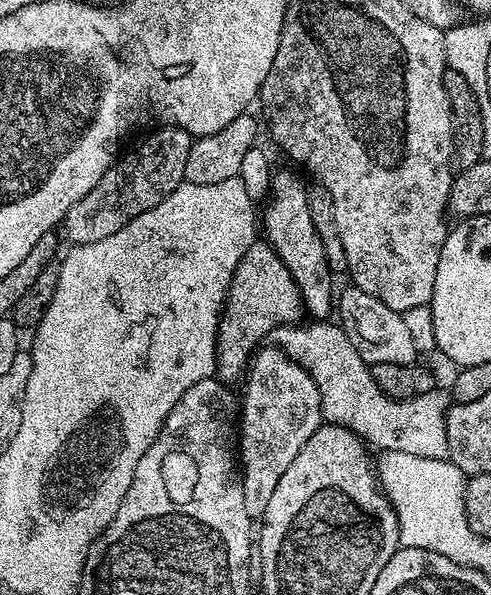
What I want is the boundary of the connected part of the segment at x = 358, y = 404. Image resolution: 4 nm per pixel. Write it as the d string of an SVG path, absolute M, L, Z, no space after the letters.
M313 322L310 328L282 326L275 332L276 347L315 378L321 395L322 417L330 424L349 428L366 445L377 447L382 453L403 451L422 458L446 459L449 447L445 414L451 407L450 393L434 390L419 398L392 400L375 386L370 365L365 363L359 350L351 346L351 338L347 338L340 323L329 323Z

